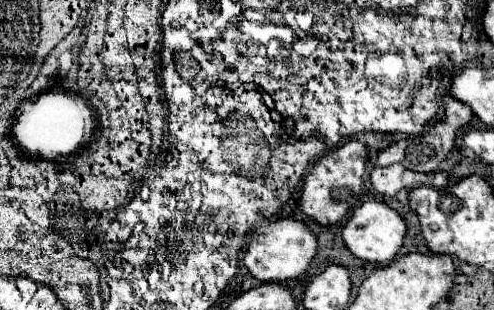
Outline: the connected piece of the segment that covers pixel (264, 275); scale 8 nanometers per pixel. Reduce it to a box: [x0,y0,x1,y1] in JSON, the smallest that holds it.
[245,218,319,282]

